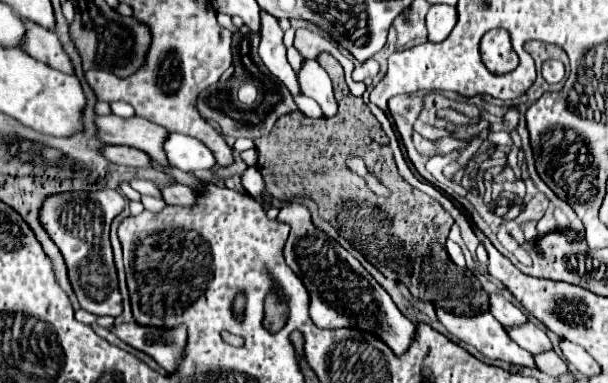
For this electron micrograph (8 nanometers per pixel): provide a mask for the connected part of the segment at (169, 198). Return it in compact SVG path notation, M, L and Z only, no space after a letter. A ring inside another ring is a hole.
M171 182L167 186L163 186L163 198L167 204L177 204L177 206L193 206L195 200L199 200L199 194L189 188L189 186L181 186L177 182Z

